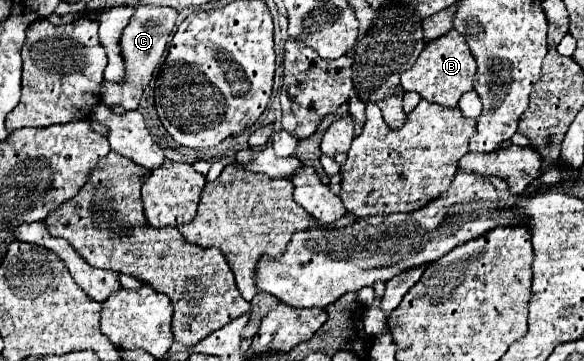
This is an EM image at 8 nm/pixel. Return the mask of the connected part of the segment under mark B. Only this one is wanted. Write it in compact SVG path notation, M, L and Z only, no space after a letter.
M449 31L425 45L415 65L401 73L401 85L405 91L415 91L431 103L455 109L461 95L473 91L475 73L477 73L477 61L465 43L465 37L461 37L461 33L457 31Z

